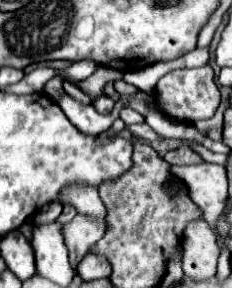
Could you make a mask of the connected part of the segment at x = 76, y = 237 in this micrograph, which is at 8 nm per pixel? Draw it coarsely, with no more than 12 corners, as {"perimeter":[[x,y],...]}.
{"perimeter":[[75,216],[63,228],[73,270],[103,228],[85,216]]}

